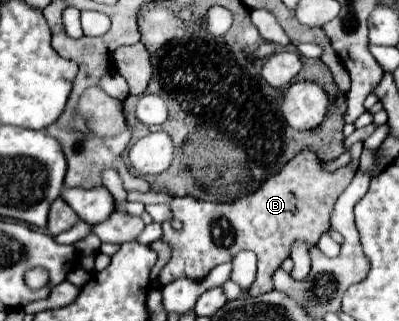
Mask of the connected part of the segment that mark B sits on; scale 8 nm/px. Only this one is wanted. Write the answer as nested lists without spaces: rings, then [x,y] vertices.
[[[302,151],[296,157],[292,157],[276,175],[268,177],[260,187],[234,203],[208,203],[198,201],[194,197],[174,197],[172,199],[172,221],[162,223],[162,241],[170,245],[172,257],[168,265],[160,271],[158,281],[162,285],[168,285],[176,279],[192,279],[202,281],[216,265],[231,262],[236,253],[240,251],[254,251],[258,255],[258,275],[254,281],[254,289],[250,289],[250,295],[262,295],[272,291],[272,273],[280,267],[284,259],[290,257],[292,245],[296,239],[314,239],[314,243],[320,239],[324,231],[330,229],[330,213],[338,199],[338,195],[346,189],[346,185],[352,181],[354,171],[350,167],[342,167],[336,173],[322,171],[322,161],[312,151]]]

